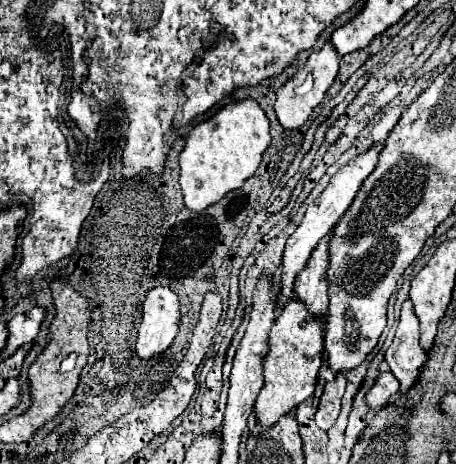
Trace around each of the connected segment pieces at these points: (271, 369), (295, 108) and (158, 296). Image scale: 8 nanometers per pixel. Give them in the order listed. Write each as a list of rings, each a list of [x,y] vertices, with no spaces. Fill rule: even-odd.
[[[290,299],[282,313],[276,317],[268,333],[268,353],[264,365],[264,387],[254,403],[254,417],[262,427],[272,427],[280,417],[292,413],[300,403],[312,397],[316,387],[318,369],[322,365],[320,349],[324,347],[322,325],[312,319],[298,299]]]
[[[330,39],[324,43],[324,47],[320,51],[312,52],[308,57],[304,67],[296,71],[292,75],[292,79],[288,79],[278,91],[276,91],[276,103],[274,103],[274,109],[276,109],[276,115],[278,115],[278,121],[282,123],[282,127],[286,129],[296,129],[300,125],[304,125],[304,121],[310,117],[312,109],[316,105],[322,103],[328,87],[332,85],[336,73],[338,73],[338,53],[336,49],[332,49],[332,43]]]
[[[156,287],[146,293],[142,305],[142,323],[138,327],[136,353],[142,359],[164,351],[176,337],[180,323],[178,297],[168,287]]]

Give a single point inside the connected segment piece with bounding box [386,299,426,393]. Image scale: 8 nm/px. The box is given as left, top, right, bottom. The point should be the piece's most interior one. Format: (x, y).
(405, 356)

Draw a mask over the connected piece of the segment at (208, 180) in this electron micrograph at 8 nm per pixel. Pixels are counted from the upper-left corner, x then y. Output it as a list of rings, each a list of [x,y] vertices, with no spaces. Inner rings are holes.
[[[242,99],[228,103],[222,109],[218,109],[216,115],[212,115],[208,121],[194,125],[188,131],[184,149],[180,153],[180,187],[186,207],[192,211],[202,211],[208,205],[220,201],[228,191],[242,187],[242,183],[258,169],[262,153],[266,151],[268,145],[270,145],[270,121],[256,99]]]

